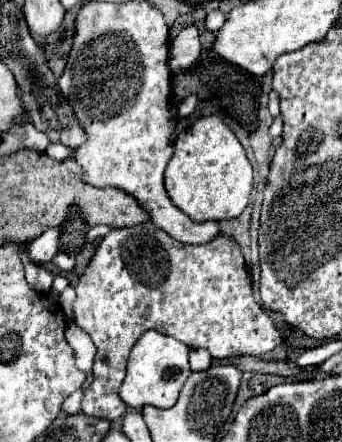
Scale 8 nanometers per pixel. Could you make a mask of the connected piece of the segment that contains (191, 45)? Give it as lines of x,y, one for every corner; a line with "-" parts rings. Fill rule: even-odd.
190,24
174,40
170,40
170,70
172,70
172,74
198,60
198,56
202,52
202,44
200,44
198,36
200,36
198,26

